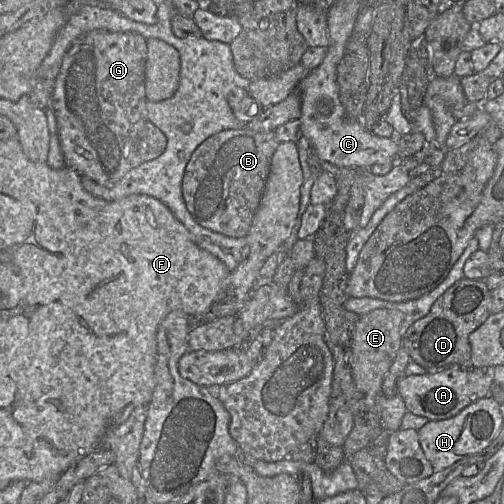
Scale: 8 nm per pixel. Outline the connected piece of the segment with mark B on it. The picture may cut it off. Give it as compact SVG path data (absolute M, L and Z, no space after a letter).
M245 127L223 130L203 141L193 152L182 180L183 198L193 219L214 232L246 237L279 143L274 131L256 132Z

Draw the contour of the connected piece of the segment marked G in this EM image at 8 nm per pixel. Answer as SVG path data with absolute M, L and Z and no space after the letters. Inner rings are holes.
M93 30L68 47L52 93L66 167L110 186L131 168L163 154L167 138L147 117L146 61L147 39L133 32Z

